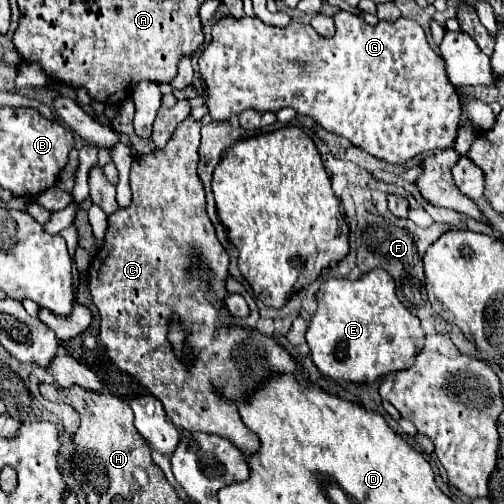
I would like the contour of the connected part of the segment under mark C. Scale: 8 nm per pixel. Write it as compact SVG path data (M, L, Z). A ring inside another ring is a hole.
M186 117L172 133L170 141L166 143L166 147L162 149L154 149L152 153L148 155L140 155L134 159L132 163L132 169L130 169L130 187L132 187L132 203L130 207L122 209L122 211L116 211L110 215L110 227L108 227L108 233L106 233L106 241L104 241L104 247L94 255L92 259L92 265L88 269L90 273L90 295L92 295L92 303L98 307L98 313L100 313L100 339L102 343L106 345L106 351L110 355L110 359L126 373L134 375L156 399L160 399L160 403L164 405L164 411L168 415L168 419L178 427L178 429L188 429L188 431L202 431L202 433L216 433L224 439L228 439L230 443L234 443L234 447L240 447L240 451L252 455L258 447L258 441L256 437L242 425L242 419L236 411L236 399L246 399L252 389L256 387L256 383L260 383L262 379L266 379L270 373L288 373L288 371L294 371L298 381L300 383L306 383L306 375L302 373L302 369L298 367L298 363L288 355L286 349L282 349L274 339L266 337L266 335L250 335L246 333L246 329L242 327L226 327L226 319L230 317L230 313L224 309L222 305L222 299L226 297L226 289L224 289L224 281L228 277L228 255L224 251L224 247L220 245L218 237L216 237L216 231L214 231L214 225L206 213L206 199L204 199L204 187L198 179L198 173L196 173L196 165L198 165L198 145L200 145L200 121L192 119L192 117ZM170 313L178 313L182 319L190 319L190 343L194 345L194 355L196 359L192 361L192 369L188 371L182 363L182 359L176 359L166 335L168 335L168 315Z

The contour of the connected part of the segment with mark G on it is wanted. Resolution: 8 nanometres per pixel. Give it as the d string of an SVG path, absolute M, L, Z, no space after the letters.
M339 10L333 15L336 21L336 35L326 39L322 35L318 35L308 23L296 23L292 21L288 27L272 27L266 25L264 21L260 21L258 17L248 17L242 15L240 19L234 19L232 15L222 17L220 21L214 23L212 27L212 41L206 45L206 49L200 53L200 75L206 79L210 97L208 97L208 109L210 109L210 117L214 121L226 121L230 115L238 115L246 109L256 109L256 111L280 111L282 107L292 107L296 113L304 113L310 115L318 125L322 125L326 131L342 135L346 139L350 139L356 147L364 149L366 153L370 153L372 157L398 165L398 163L406 163L412 157L424 153L424 151L434 151L434 149L446 149L456 141L458 135L458 123L460 123L460 103L458 103L458 95L454 91L452 85L448 85L448 79L444 79L444 63L440 63L440 55L436 55L436 49L432 49L426 41L424 29L412 21L412 19L398 19L394 23L390 21L378 21L378 25L368 25L364 19L356 17L354 13Z

